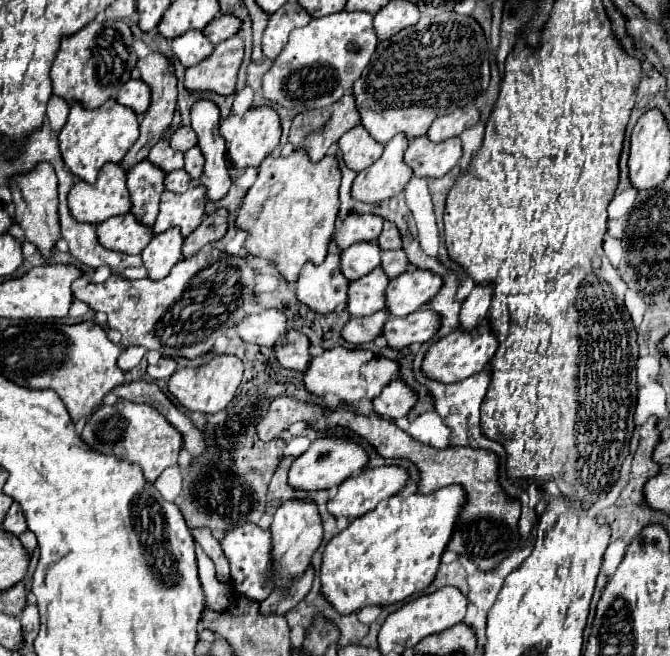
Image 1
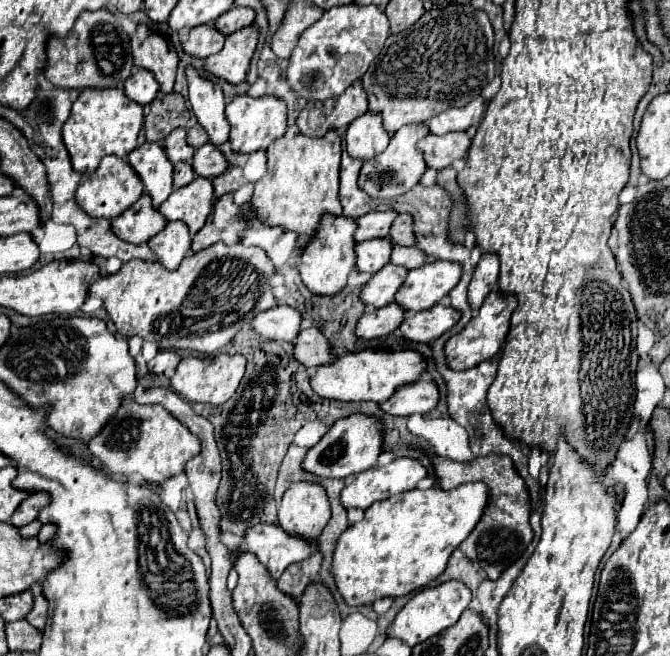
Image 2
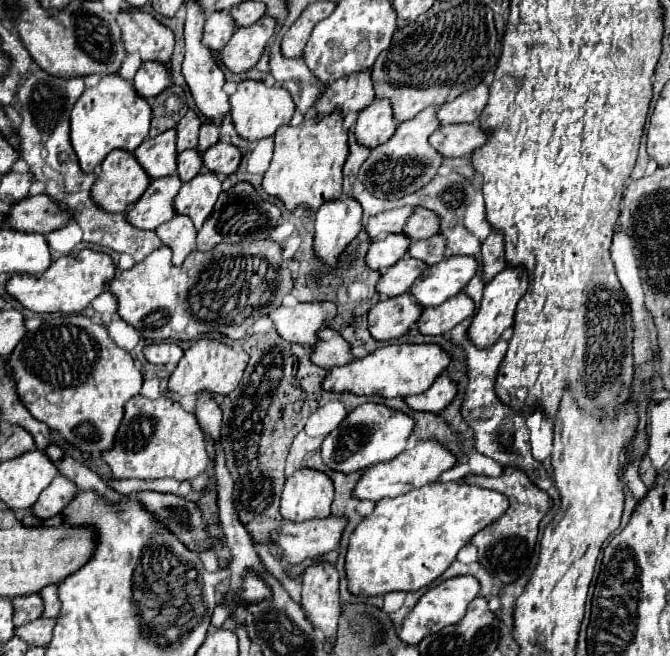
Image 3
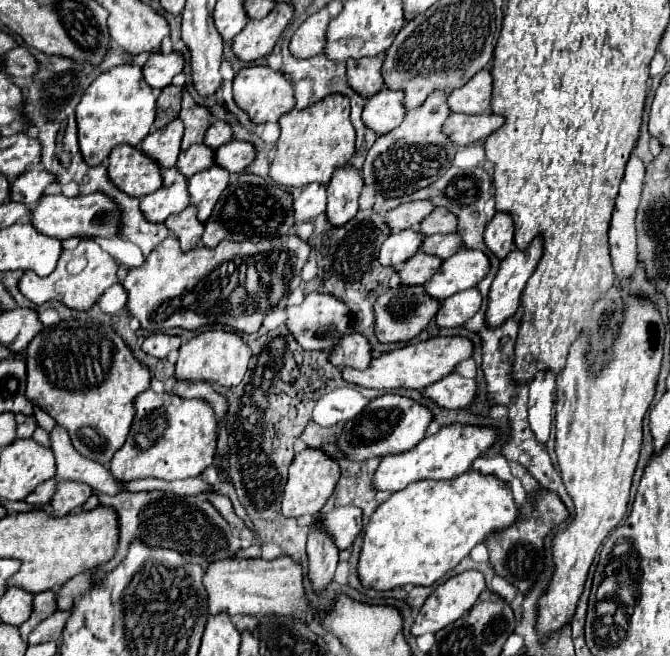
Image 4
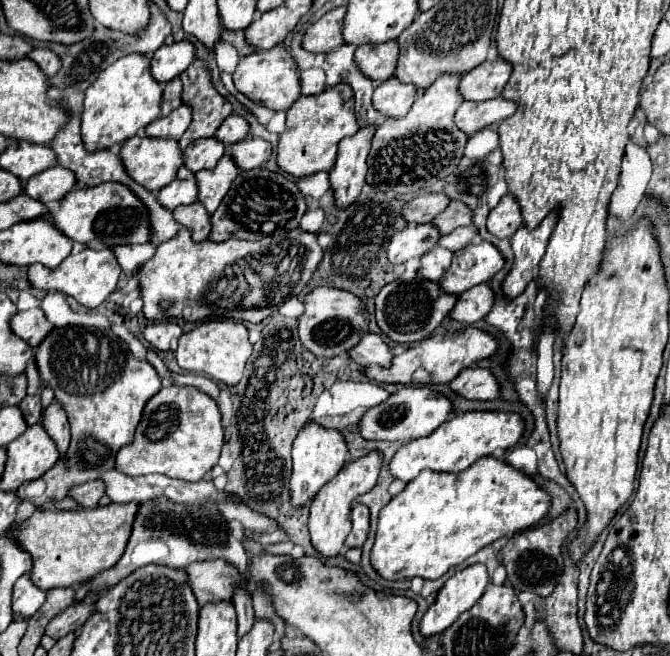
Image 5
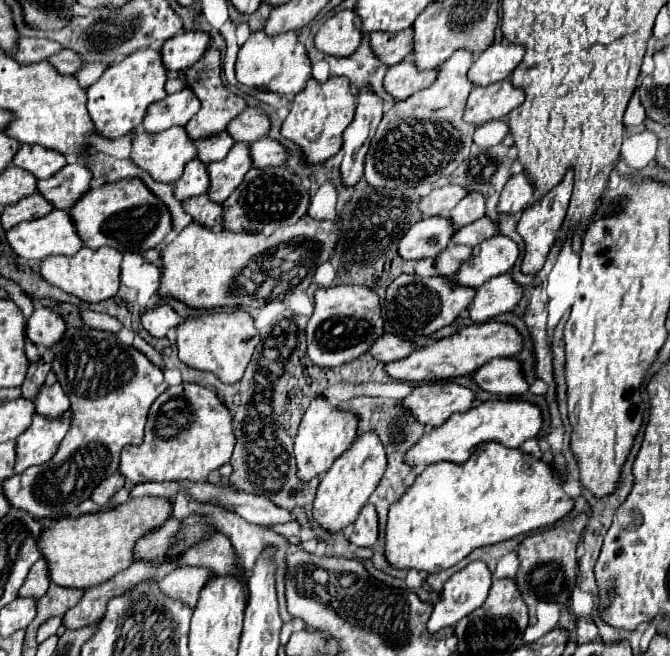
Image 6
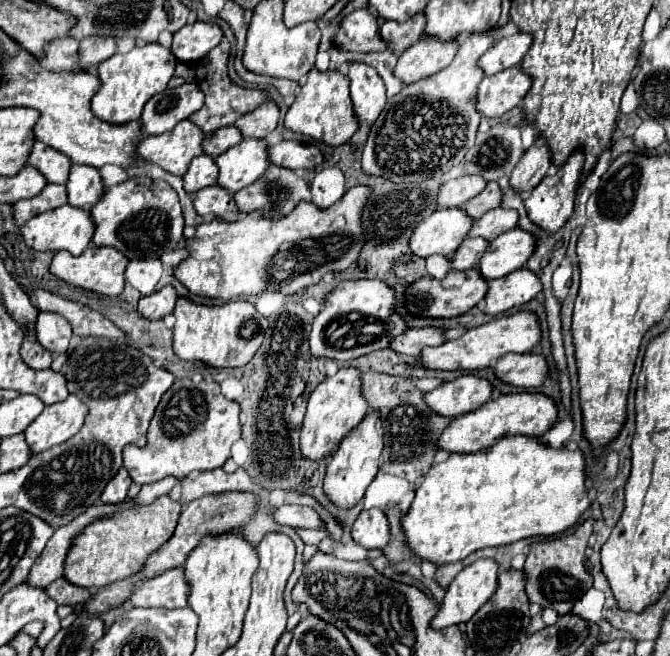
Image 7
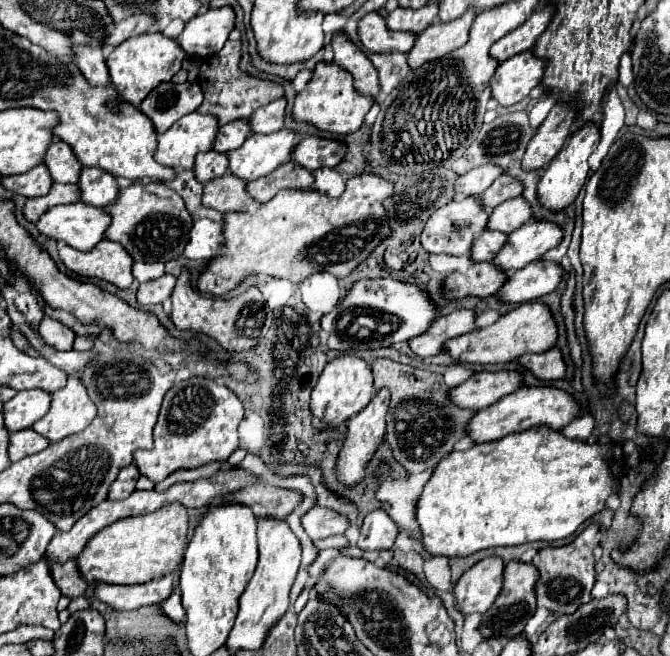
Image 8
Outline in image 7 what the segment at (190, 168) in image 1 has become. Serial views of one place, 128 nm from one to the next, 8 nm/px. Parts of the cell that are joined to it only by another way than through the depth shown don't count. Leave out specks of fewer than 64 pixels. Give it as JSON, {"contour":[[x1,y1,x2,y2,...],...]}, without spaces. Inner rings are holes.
{"contour":[[284,140,270,146,270,162,290,170,316,170,324,164,324,154,316,144]]}

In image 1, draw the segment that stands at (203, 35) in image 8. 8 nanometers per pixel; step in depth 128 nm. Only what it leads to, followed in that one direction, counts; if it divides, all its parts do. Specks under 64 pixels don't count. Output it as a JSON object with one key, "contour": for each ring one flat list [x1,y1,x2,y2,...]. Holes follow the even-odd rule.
{"contour":[[138,78,138,80,130,80,126,82,120,92,118,92,118,102,132,108,136,114,144,114,150,106,150,98,152,98,152,92,150,92,150,86]]}

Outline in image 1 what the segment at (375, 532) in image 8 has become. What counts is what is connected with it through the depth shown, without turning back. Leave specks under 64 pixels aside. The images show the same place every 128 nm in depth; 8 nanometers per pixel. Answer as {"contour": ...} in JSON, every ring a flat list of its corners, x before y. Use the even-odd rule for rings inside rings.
{"contour":[[242,524,228,530,222,540,222,550,230,562,230,576,234,580,234,596,246,596,262,602,272,592,266,586,266,578,270,578,270,530,264,530,256,524]]}

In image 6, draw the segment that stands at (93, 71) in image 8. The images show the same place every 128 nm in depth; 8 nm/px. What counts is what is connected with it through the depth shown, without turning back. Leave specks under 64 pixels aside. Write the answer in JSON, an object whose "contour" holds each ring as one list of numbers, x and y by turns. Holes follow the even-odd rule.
{"contour":[[20,38,18,52,12,56,20,64,34,64,48,60,52,54,58,54,58,50,62,50,62,44,48,38]]}

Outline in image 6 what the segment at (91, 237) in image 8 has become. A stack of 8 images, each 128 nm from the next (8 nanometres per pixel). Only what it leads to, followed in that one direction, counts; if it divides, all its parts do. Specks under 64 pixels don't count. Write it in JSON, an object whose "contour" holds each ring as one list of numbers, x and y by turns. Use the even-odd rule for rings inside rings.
{"contour":[[52,210,50,214,46,214,42,218,20,222,18,226,14,226,12,230,6,232,6,240,18,256,28,258,28,260,44,260,46,256,58,256,58,254,74,256,84,246,68,210]]}

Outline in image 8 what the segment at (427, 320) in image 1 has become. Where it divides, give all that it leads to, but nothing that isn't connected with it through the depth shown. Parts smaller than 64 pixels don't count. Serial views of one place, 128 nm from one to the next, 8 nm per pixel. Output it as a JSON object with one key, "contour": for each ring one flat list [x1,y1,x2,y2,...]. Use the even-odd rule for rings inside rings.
{"contour":[[550,260,530,262,530,266,524,266,522,270,510,274,500,290,500,300,530,302,556,290,560,282,564,282,564,268,560,264]]}

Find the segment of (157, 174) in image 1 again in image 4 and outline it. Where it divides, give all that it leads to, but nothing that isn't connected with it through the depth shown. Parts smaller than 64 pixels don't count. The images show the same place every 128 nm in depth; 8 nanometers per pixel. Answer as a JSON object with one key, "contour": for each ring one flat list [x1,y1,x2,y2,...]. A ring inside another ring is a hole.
{"contour":[[176,118,170,124,166,124,160,130,152,130,140,144,140,148,154,158,162,168,174,166,178,152,180,152,180,140,184,134,182,120]]}

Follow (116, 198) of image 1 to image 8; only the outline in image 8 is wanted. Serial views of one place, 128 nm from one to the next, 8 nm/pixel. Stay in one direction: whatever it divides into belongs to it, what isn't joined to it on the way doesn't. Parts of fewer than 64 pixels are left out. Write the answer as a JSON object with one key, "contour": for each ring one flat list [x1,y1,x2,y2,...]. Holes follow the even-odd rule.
{"contour":[[206,114,182,116,168,132,158,136,156,162,170,168,192,168,198,152,214,148,218,134,218,118]]}

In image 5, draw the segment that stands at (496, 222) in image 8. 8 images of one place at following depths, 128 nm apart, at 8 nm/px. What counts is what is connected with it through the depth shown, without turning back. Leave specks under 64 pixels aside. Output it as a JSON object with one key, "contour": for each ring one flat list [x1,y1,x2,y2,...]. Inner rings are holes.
{"contour":[[470,224,470,226,460,226,460,228,452,230,450,234,442,236,438,244,444,246,444,248,448,248,448,250,452,250,452,252,458,252,458,250,466,248,470,242,474,242,478,236,480,236,478,228]]}

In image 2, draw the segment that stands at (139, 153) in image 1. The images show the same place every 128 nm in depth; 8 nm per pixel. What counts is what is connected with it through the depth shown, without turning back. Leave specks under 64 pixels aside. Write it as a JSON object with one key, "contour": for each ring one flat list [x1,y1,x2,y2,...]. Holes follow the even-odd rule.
{"contour":[[138,24,136,32,130,36,130,46,132,46,134,66,154,72,162,94,172,92,178,56,174,52,174,46,170,48,168,38,158,36,146,24]]}

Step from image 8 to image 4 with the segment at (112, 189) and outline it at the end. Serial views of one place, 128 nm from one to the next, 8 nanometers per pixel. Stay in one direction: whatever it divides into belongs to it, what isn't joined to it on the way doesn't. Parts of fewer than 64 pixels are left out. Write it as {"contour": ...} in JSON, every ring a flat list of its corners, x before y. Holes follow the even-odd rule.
{"contour":[[28,170,12,182,10,198,22,202,26,206,34,206,42,196,44,188,54,184,54,174,46,174,46,170]]}

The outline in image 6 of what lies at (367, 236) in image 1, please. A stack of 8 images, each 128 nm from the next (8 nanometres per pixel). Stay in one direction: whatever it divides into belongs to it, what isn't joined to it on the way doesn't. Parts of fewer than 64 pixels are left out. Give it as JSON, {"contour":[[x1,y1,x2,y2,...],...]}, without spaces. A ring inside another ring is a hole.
{"contour":[[446,184,442,188,434,188,428,196,420,200,420,210,424,216,444,216,448,214,470,190,458,184]]}

